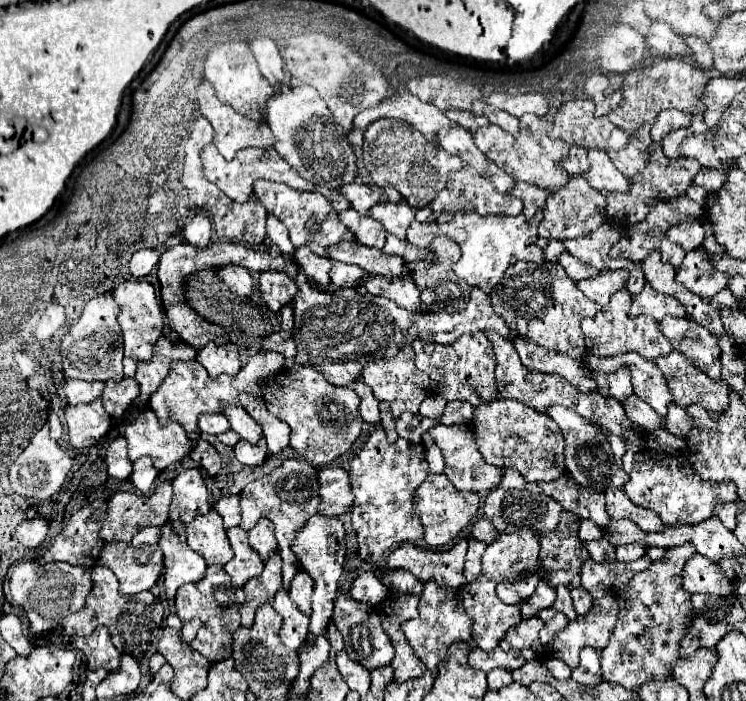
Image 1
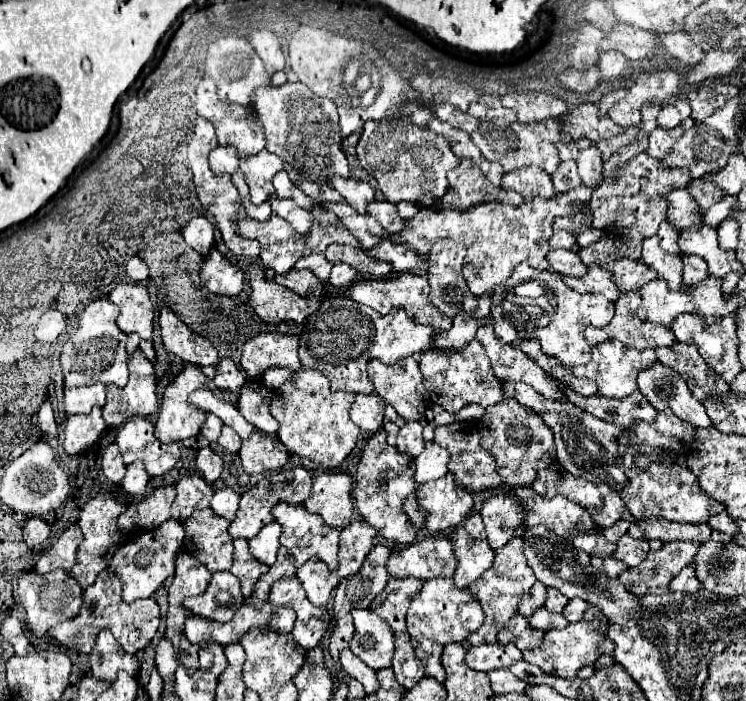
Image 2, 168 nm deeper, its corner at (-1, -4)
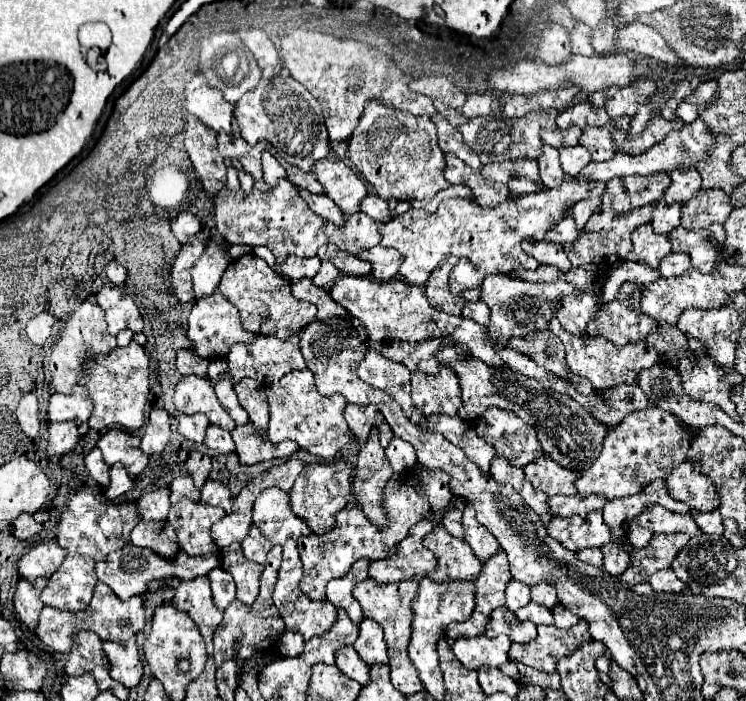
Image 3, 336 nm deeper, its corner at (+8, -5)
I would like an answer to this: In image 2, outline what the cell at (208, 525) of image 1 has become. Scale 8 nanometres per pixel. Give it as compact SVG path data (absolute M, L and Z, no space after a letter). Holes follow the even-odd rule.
M212 509L194 511L194 515L190 517L190 523L188 523L188 517L186 517L186 521L182 523L182 527L184 527L184 531L186 531L184 549L188 549L200 563L204 563L210 573L230 571L234 547L232 547L232 535L228 533L230 523L228 523L226 519L222 519L220 515L216 515Z

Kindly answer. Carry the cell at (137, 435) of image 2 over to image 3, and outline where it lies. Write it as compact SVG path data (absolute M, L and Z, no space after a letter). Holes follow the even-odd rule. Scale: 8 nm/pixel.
M111 428L109 432L105 432L99 442L97 448L103 452L103 460L113 466L115 462L121 462L127 468L127 474L131 478L135 478L137 474L141 474L147 466L147 456L141 452L139 448L141 438L133 436L129 432L123 432L119 428Z

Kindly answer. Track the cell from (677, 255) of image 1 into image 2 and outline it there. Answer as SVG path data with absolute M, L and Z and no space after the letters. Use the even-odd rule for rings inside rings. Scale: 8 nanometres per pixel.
M664 221L664 223L660 225L658 237L660 237L660 247L662 247L666 253L682 255L680 247L678 247L678 231L674 231L674 227L670 227L668 221Z

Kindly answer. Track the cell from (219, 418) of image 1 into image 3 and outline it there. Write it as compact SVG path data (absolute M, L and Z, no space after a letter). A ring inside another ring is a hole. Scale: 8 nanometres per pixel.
M193 414L193 416L181 416L179 418L179 434L191 442L203 442L205 430L209 426L209 418L205 414Z

